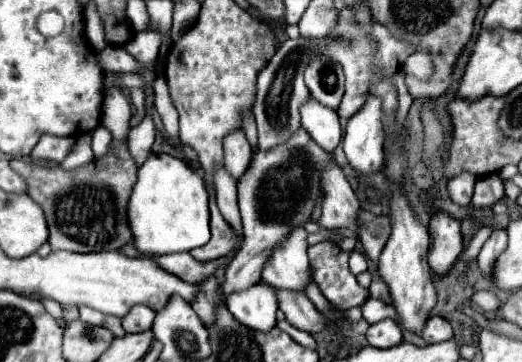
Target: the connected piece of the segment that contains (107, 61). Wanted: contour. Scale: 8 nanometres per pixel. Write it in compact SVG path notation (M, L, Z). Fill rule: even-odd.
M107 46L103 52L97 54L97 60L105 72L133 72L141 70L141 64L125 52L123 46Z

